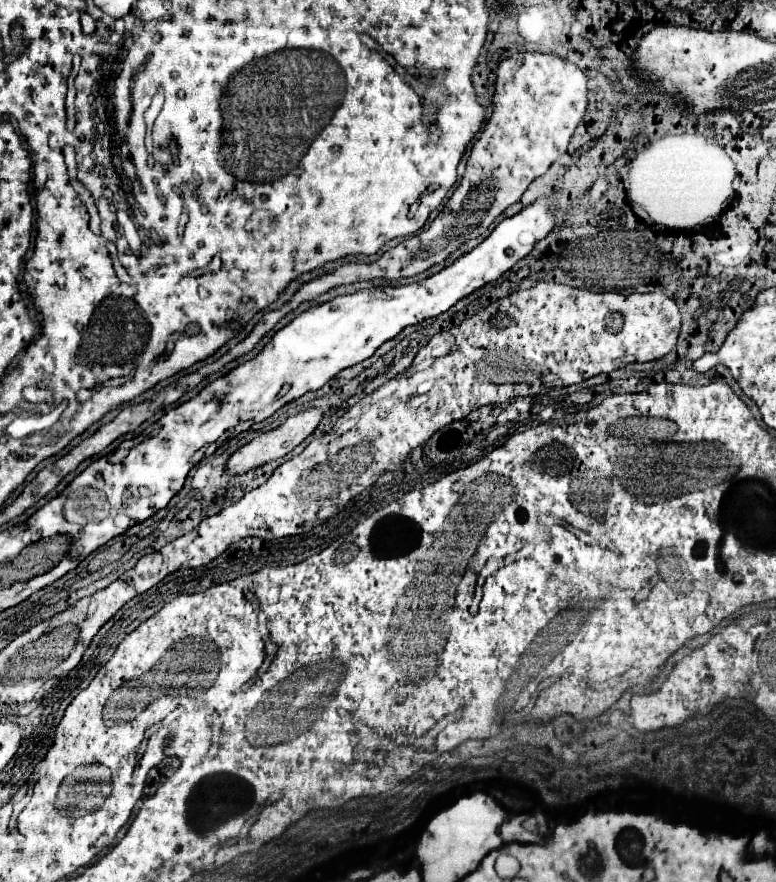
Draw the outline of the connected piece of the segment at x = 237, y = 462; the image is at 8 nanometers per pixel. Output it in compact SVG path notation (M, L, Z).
M312 407L312 409L306 409L306 411L300 411L298 415L288 417L288 419L286 419L280 427L276 427L274 431L268 431L268 433L264 433L264 435L252 439L252 441L250 441L248 445L244 445L242 449L238 449L238 451L226 461L228 473L230 473L230 475L242 475L242 473L248 473L248 471L260 467L260 465L266 465L266 463L270 463L270 461L274 461L274 459L284 457L284 455L290 453L294 447L298 447L308 435L314 433L314 429L318 427L320 419L322 419L322 411L320 411L320 409L314 409L314 407Z

